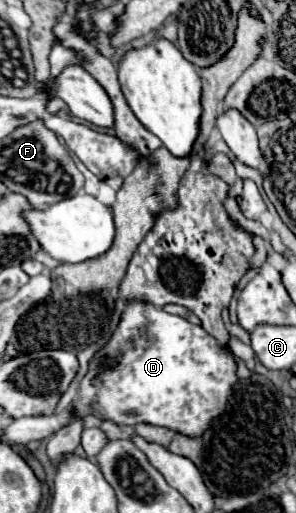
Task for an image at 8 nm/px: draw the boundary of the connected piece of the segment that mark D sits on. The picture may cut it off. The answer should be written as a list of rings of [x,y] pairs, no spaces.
[[[133,301],[127,303],[111,341],[91,359],[89,373],[79,385],[79,397],[71,405],[79,405],[79,413],[83,413],[83,417],[89,415],[91,407],[97,417],[111,419],[119,425],[151,423],[169,427],[177,433],[187,433],[189,437],[199,437],[207,425],[223,413],[223,405],[227,403],[227,397],[231,397],[231,389],[237,381],[235,369],[237,365],[233,355],[227,353],[225,347],[217,345],[201,325],[193,325],[179,315],[165,313],[151,303]]]

